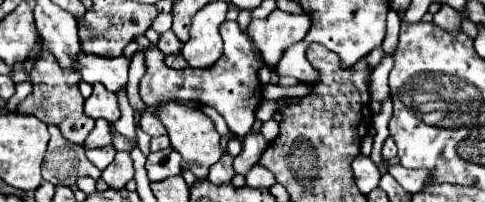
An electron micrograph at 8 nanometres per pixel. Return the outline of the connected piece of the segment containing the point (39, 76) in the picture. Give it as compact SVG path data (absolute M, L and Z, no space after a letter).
M42 53L30 71L30 79L32 79L34 91L18 105L18 111L26 113L26 115L34 115L48 125L60 127L62 135L68 141L82 145L84 139L88 137L88 133L92 131L92 119L88 119L88 115L84 115L84 97L78 91L80 77L68 75L68 71L58 67L58 63L56 63L56 59L52 59L52 55Z

